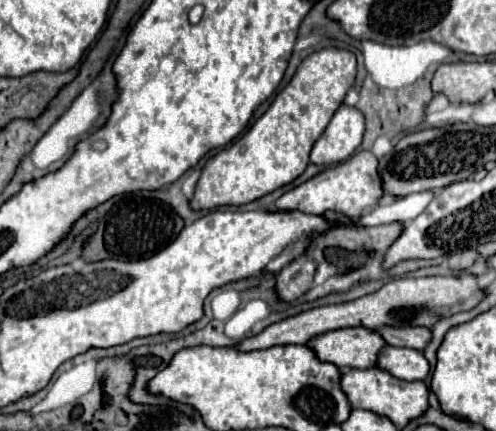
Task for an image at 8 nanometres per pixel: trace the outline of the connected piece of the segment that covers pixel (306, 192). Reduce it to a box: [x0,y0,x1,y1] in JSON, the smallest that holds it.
[274,150,382,218]

